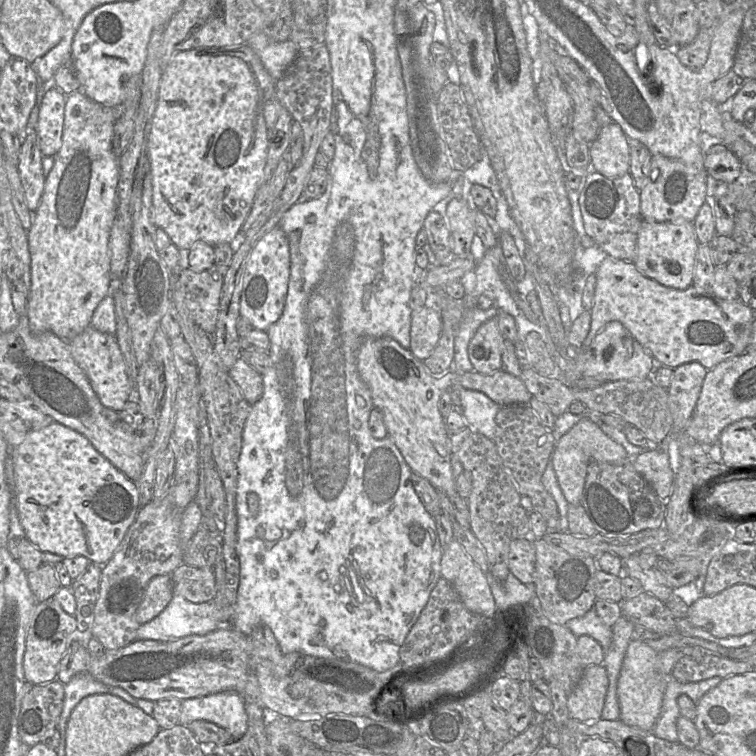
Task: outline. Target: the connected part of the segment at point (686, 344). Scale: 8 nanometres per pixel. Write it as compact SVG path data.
M611 256L601 262L595 275L590 328L580 350L587 348L607 323L616 320L653 358L672 369L684 363L698 362L711 370L718 363L746 352L753 310L740 299L720 299L711 289L696 289L693 285L685 290L663 286L643 275L633 262Z

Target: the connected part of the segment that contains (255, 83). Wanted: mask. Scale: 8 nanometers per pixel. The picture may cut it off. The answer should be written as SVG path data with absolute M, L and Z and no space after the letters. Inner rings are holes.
M247 45L222 46L220 48L196 48L178 52L165 66L159 85L158 101L148 139L148 154L152 173L151 218L157 228L163 229L179 250L189 250L198 241L212 246L219 243L236 243L242 225L251 210L259 187L264 183L264 167L267 160L267 129L263 109L273 95L275 81L265 72L258 56Z

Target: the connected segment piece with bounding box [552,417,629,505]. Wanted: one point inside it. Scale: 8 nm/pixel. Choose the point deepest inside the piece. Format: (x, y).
(585, 443)

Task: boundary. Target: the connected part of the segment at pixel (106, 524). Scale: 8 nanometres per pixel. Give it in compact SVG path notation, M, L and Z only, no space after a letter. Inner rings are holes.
M55 421L30 433L16 448L13 476L20 522L26 538L40 551L63 558L81 555L104 566L120 547L141 508L136 481L129 479L101 455L85 436Z

